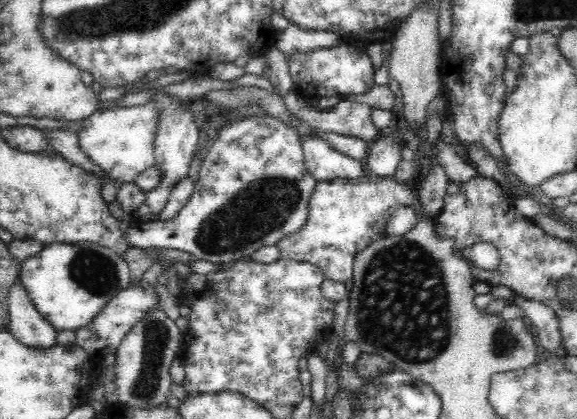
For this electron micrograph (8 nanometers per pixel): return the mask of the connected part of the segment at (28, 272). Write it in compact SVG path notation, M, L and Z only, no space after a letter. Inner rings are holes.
M79 242L76 244L46 245L37 255L21 260L18 280L31 300L33 308L57 332L77 332L91 326L105 305L130 282L129 267L121 255L97 243Z

